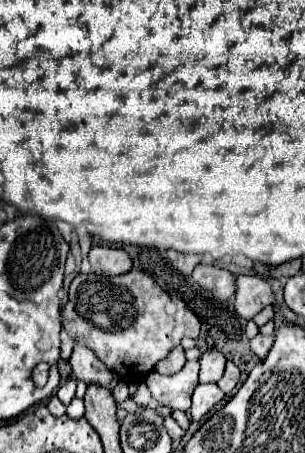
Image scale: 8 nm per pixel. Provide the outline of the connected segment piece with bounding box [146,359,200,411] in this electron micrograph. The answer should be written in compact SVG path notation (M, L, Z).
M186 361L184 369L178 371L176 375L158 375L152 371L146 377L146 385L152 393L152 397L166 407L188 411L190 409L190 397L192 391L198 385L198 371L200 371L200 361Z

